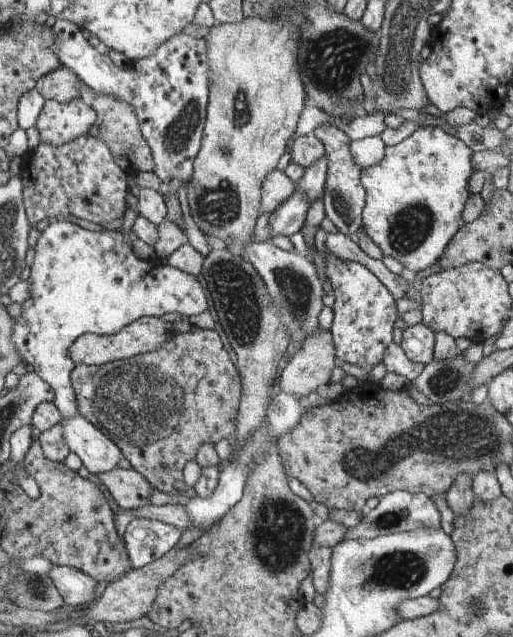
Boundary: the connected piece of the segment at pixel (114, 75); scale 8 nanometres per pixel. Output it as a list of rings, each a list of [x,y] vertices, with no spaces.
[[[58,19],[52,25],[54,33],[53,51],[65,66],[74,73],[84,85],[97,95],[108,95],[120,99],[132,107],[132,113],[138,121],[138,129],[152,157],[152,173],[160,180],[158,192],[160,195],[176,195],[179,187],[187,185],[193,176],[193,162],[198,149],[201,148],[201,132],[205,119],[206,103],[208,103],[208,65],[206,65],[206,39],[194,39],[185,34],[168,37],[152,55],[127,63],[122,69],[112,63],[101,47],[92,47],[82,35],[81,29],[74,27],[72,21]]]

